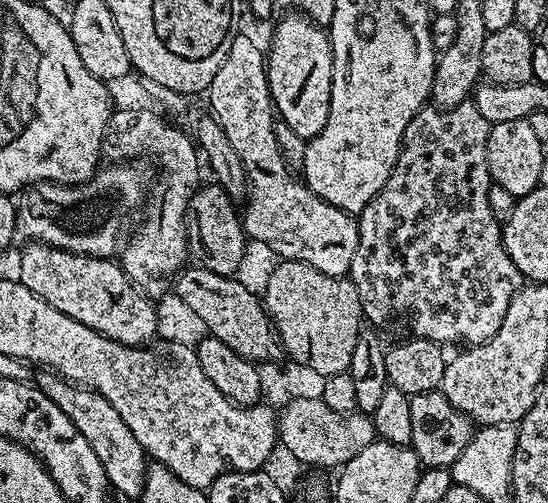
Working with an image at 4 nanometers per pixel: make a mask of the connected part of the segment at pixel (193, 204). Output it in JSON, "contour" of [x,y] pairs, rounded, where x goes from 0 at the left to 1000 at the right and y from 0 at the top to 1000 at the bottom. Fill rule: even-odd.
{"contour":[[[394,366],[361,368],[352,380],[345,412],[338,423],[338,459],[345,471],[347,515],[359,513],[367,505],[367,489],[374,495],[376,521],[370,521],[372,535],[394,545],[431,547],[440,519],[447,513],[447,481],[451,467],[442,435],[436,431],[436,417],[429,412],[427,396],[412,386],[405,370]]]}

